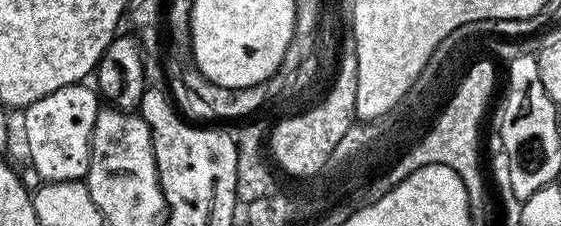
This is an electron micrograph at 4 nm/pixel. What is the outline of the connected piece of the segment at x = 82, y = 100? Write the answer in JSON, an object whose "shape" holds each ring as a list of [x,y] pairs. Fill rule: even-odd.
{"shape":[[[81,82],[59,90],[29,104],[23,111],[24,138],[32,164],[45,183],[81,181],[89,170],[89,150],[94,120],[100,109],[97,91]]]}

